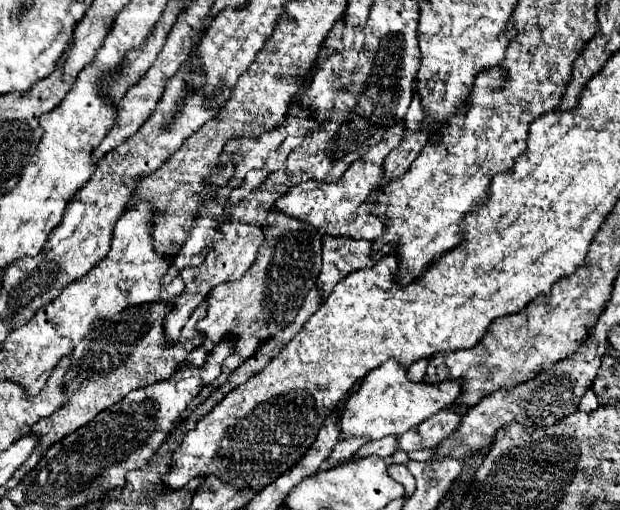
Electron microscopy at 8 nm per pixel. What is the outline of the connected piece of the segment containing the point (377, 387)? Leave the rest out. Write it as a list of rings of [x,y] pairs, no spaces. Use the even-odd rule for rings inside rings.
[[[386,361],[378,369],[370,371],[356,393],[352,393],[338,417],[340,433],[350,437],[364,437],[368,441],[376,441],[388,435],[400,437],[408,429],[420,425],[430,419],[438,411],[450,407],[460,393],[460,381],[442,381],[442,383],[412,383],[406,379],[406,369],[402,369],[396,361]]]

